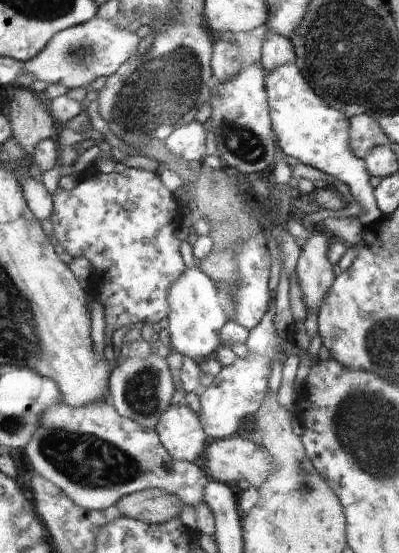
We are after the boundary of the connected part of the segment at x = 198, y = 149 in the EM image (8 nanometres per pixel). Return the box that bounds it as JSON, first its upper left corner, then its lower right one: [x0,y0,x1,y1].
[165,119,206,163]

